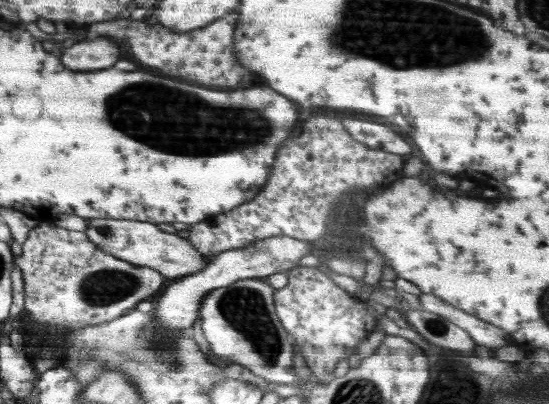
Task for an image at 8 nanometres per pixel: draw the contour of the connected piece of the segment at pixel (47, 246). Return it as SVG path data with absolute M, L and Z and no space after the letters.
M43 219L29 231L27 239L22 244L22 253L17 255L16 262L24 281L23 314L31 322L40 322L39 325L56 325L59 329L63 327L79 330L112 322L113 319L127 314L139 301L147 300L153 293L159 293L159 287L164 287L167 283L160 271L109 255L89 240L87 233L67 230Z

